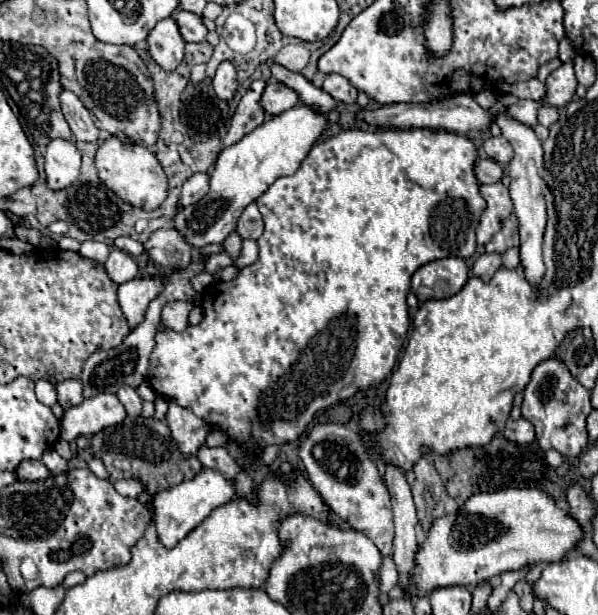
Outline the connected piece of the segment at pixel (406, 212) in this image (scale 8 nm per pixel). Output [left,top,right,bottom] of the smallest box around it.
[147,128,485,448]

